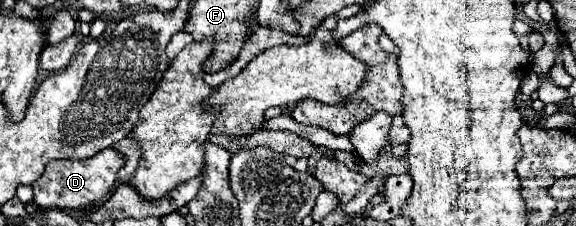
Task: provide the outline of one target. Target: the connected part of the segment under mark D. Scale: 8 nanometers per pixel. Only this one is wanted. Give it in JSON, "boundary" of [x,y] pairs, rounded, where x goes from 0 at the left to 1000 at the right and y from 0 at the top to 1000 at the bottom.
{"boundary":[[[194,655],[174,664],[167,690],[160,690],[153,708],[94,708],[90,726],[83,726],[83,743],[69,779],[69,796],[63,796],[56,814],[59,894],[66,903],[69,929],[80,929],[80,920],[104,920],[104,929],[153,920],[163,894],[174,894],[177,876],[184,876],[184,858],[191,858],[198,841],[201,770],[212,735],[215,735],[215,699]]]}

